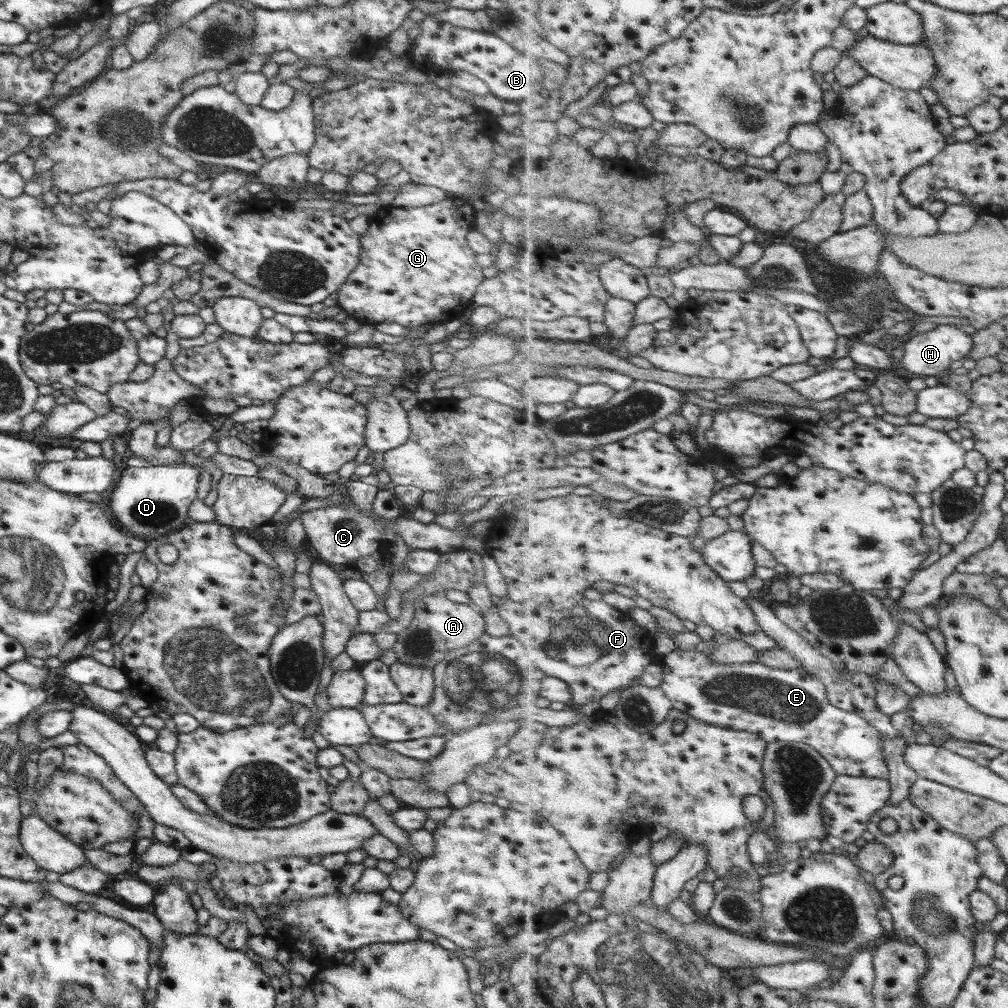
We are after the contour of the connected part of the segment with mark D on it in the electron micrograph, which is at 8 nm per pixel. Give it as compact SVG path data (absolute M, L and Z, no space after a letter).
M182 461L163 466L125 466L119 470L118 481L109 494L109 516L123 532L145 541L186 528L188 506L195 499L197 475L194 465Z

